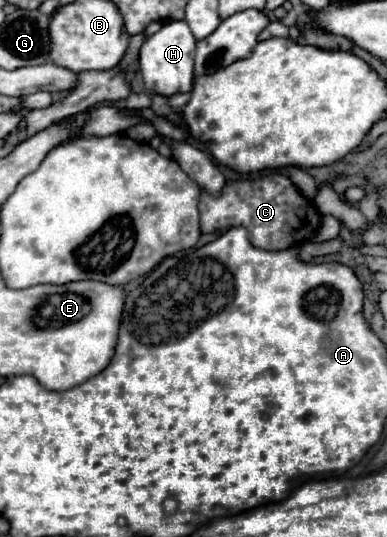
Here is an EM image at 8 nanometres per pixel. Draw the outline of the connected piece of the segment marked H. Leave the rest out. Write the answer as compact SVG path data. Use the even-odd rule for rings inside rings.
M184 20L166 22L156 34L148 36L140 48L140 74L144 86L160 96L190 92L194 82L194 52L196 52L196 38L192 36L188 24Z

